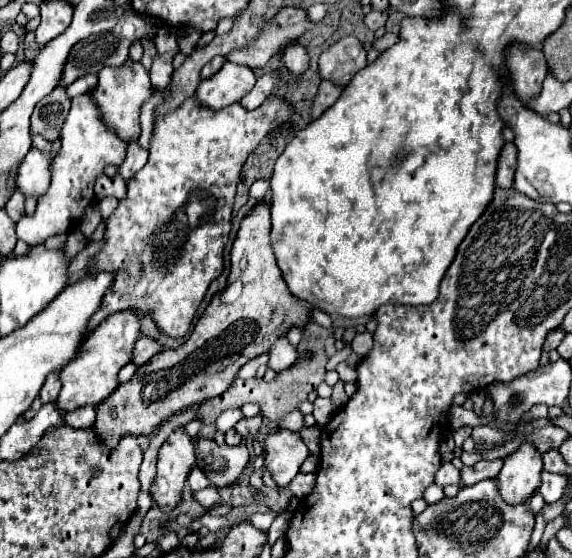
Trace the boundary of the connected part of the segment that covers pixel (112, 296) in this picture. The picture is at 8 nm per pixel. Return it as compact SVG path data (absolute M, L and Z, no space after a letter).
M189 97L189 101L185 101L177 113L165 113L161 121L155 121L149 141L149 161L129 179L127 197L121 199L119 207L105 219L105 245L89 265L89 273L93 275L99 271L115 273L115 281L109 293L105 293L97 313L93 313L89 319L89 333L107 315L133 309L139 315L149 313L157 329L167 337L187 335L207 287L215 277L223 273L223 247L231 231L231 209L241 167L247 155L259 145L259 141L279 123L289 121L291 115L293 111L287 107L287 103L277 97L269 97L255 111L241 109L239 103L219 111L201 109L201 105Z

